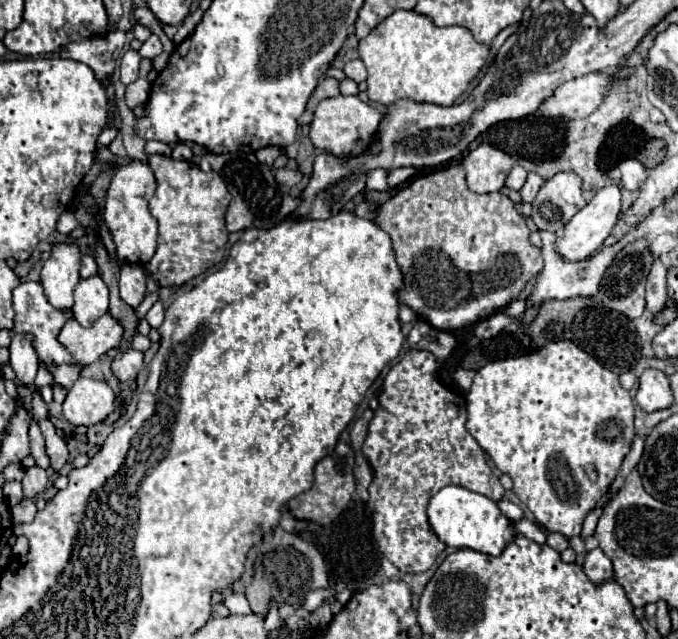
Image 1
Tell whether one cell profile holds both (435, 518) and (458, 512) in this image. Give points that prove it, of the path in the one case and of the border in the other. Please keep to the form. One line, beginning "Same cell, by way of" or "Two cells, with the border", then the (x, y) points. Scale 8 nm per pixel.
Same cell, by way of (437, 520)

